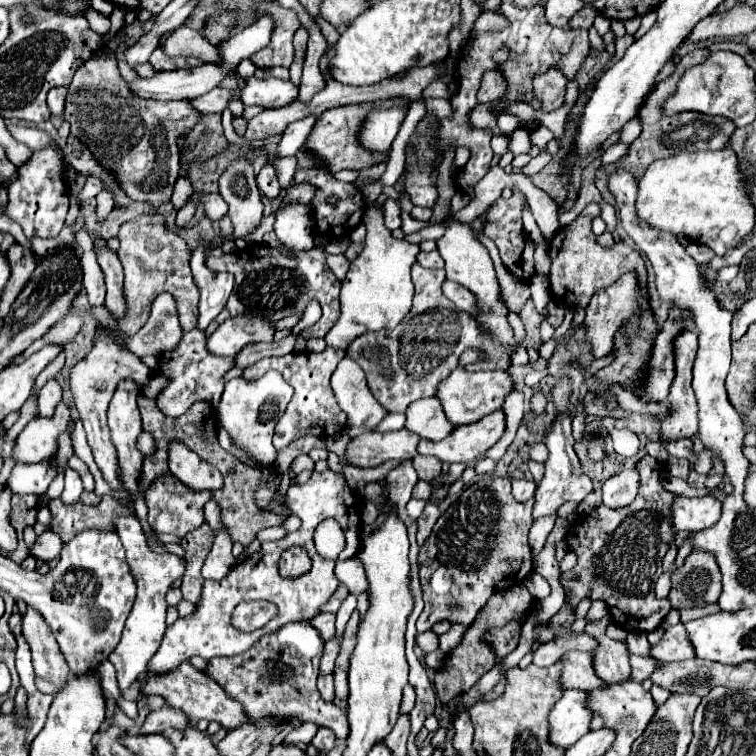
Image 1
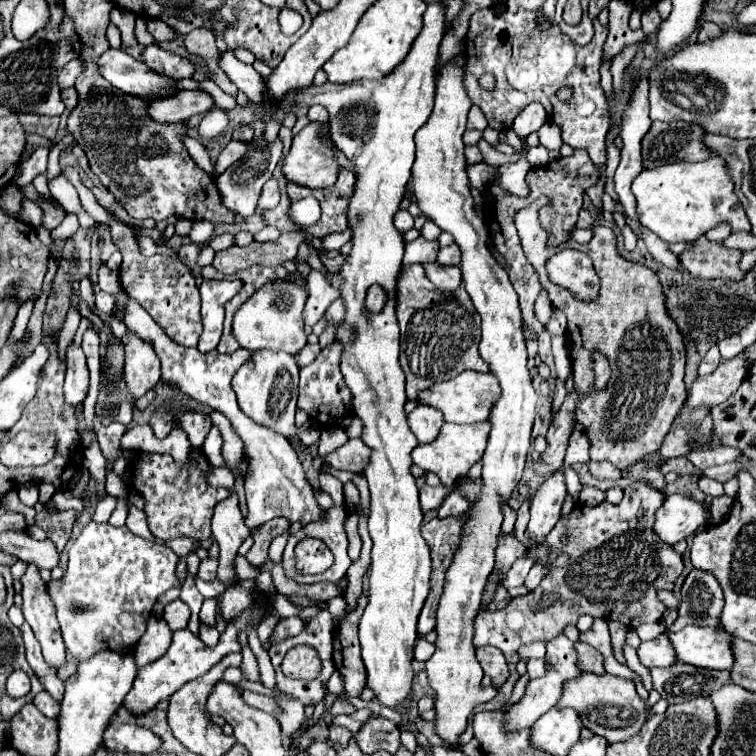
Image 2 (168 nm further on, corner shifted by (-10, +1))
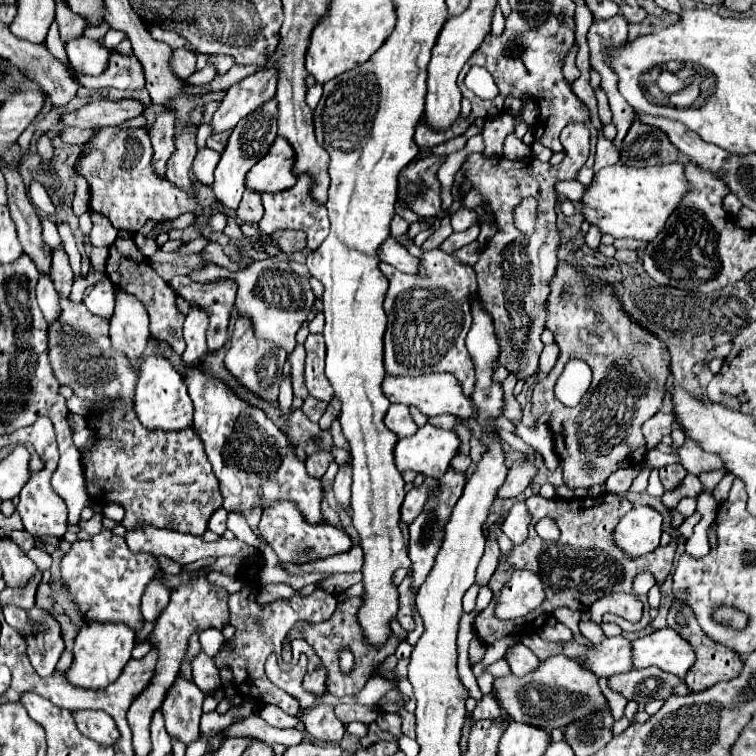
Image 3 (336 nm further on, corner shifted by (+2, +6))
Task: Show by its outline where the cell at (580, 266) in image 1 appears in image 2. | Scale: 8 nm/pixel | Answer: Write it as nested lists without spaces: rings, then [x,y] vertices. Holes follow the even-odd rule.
[[[541,196],[532,205],[520,209],[516,213],[516,227],[518,227],[520,239],[522,239],[526,259],[536,267],[540,283],[542,283],[544,291],[548,293],[548,299],[550,299],[552,307],[560,309],[568,319],[566,337],[570,341],[568,351],[570,351],[570,359],[572,359],[574,389],[576,389],[576,393],[582,395],[582,399],[576,403],[576,419],[584,427],[584,433],[590,441],[590,459],[592,461],[608,459],[618,469],[628,469],[634,463],[642,461],[642,457],[660,449],[662,439],[670,431],[672,421],[682,411],[682,405],[688,397],[688,391],[686,391],[686,385],[684,385],[684,367],[686,367],[684,337],[680,335],[676,323],[666,313],[664,293],[660,289],[662,285],[660,285],[656,273],[650,271],[648,267],[640,265],[640,263],[634,263],[634,261],[628,261],[628,259],[620,257],[620,253],[616,249],[616,235],[608,227],[592,227],[592,231],[594,231],[592,241],[578,247],[582,253],[586,253],[592,259],[594,269],[600,277],[600,297],[594,303],[576,301],[566,289],[560,289],[558,285],[550,283],[546,267],[544,267],[548,257],[566,249],[566,247],[570,249],[572,241],[566,241],[566,243],[556,245],[556,247],[548,245],[548,231],[542,227],[540,219],[536,217],[538,209],[541,209],[548,202],[548,197]],[[594,351],[602,353],[608,359],[610,369],[612,369],[610,383],[602,391],[594,389],[594,371],[592,371],[592,359],[590,359],[590,355]]]

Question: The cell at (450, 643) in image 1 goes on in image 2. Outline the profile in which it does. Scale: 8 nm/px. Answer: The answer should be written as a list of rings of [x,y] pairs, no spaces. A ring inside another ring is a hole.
[[[632,481],[624,491],[624,499],[616,505],[608,501],[586,507],[580,503],[574,505],[568,517],[560,517],[554,529],[544,539],[544,545],[550,549],[548,557],[540,561],[548,567],[548,575],[540,581],[534,593],[524,597],[514,597],[504,611],[488,613],[480,611],[474,627],[474,647],[494,645],[498,647],[510,669],[510,679],[498,689],[496,697],[488,703],[478,705],[468,719],[466,733],[460,737],[460,744],[468,743],[473,737],[472,718],[478,711],[493,711],[501,708],[512,695],[512,689],[518,681],[516,661],[518,647],[532,641],[550,641],[560,635],[568,623],[576,623],[580,615],[604,617],[610,621],[620,621],[628,629],[636,629],[642,623],[656,623],[666,609],[658,597],[658,589],[674,589],[678,575],[682,573],[682,555],[678,555],[670,545],[664,545],[652,531],[656,507],[664,503],[664,495],[642,481]],[[568,531],[568,543],[560,541],[560,535]],[[558,555],[568,555],[570,563],[566,567],[554,567]],[[540,593],[558,593],[562,601],[552,609],[534,613],[532,605],[540,599]]]

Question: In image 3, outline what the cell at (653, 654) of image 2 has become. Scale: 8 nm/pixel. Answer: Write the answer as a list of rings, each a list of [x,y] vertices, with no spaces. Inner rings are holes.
[[[624,636],[606,638],[602,644],[588,650],[582,666],[596,672],[600,678],[632,670],[632,640]]]

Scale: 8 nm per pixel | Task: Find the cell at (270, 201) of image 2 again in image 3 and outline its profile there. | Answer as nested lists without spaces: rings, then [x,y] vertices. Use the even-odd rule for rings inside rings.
[[[248,190],[244,192],[242,196],[242,202],[236,210],[236,216],[240,222],[258,222],[264,214],[264,206],[262,206],[262,198],[260,198],[260,192],[254,192],[254,190]]]

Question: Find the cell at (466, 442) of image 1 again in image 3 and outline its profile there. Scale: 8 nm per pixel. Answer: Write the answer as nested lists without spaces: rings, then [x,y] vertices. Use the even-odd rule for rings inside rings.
[[[424,424],[414,436],[396,444],[396,466],[400,472],[424,472],[430,478],[442,478],[460,450],[460,438],[454,430]]]

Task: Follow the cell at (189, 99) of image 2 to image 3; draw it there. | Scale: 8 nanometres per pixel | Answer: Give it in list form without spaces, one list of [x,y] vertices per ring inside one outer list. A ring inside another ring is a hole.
[[[136,98],[122,100],[100,100],[88,106],[82,106],[76,112],[64,114],[64,124],[80,126],[80,128],[100,128],[100,126],[118,126],[136,116],[144,114],[144,104]]]

